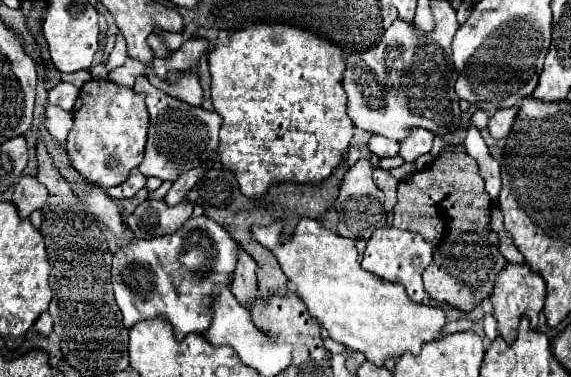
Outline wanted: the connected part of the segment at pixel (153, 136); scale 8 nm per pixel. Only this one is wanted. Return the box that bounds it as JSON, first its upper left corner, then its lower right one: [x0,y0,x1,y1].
[134,76,222,182]

